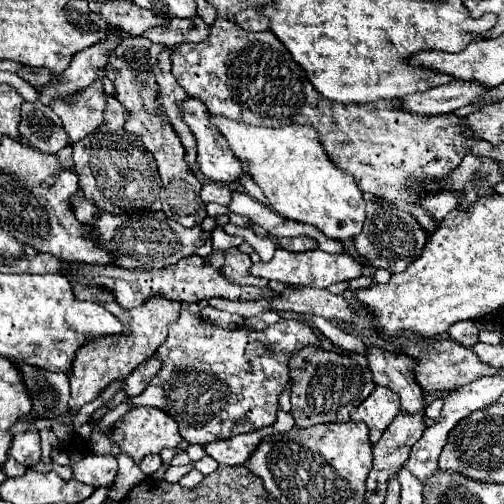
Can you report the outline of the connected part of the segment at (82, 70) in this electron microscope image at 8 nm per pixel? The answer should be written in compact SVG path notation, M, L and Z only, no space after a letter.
M112 28L102 42L84 48L82 52L76 52L68 70L64 70L64 80L60 80L60 84L52 84L48 92L38 92L40 102L48 106L50 100L54 98L70 98L76 90L90 86L96 80L96 68L104 68L108 64L110 54L116 50L116 46L128 36L130 34L120 28Z

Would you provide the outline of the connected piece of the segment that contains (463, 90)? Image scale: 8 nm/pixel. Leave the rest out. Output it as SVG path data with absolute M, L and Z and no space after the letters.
M454 80L450 84L434 86L432 90L426 90L426 92L416 92L416 94L398 98L398 104L402 104L402 108L412 114L428 114L428 116L448 114L470 104L472 96L478 96L484 90L486 90L484 86Z

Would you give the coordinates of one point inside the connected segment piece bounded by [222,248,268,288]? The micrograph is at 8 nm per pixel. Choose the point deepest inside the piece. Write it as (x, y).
(236, 268)

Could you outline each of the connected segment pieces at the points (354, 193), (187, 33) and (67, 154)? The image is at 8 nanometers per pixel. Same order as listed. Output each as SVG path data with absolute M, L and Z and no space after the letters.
M208 116L218 132L228 140L234 156L248 164L248 174L262 188L270 208L274 208L280 216L302 224L312 224L328 238L340 242L360 234L366 220L366 202L362 192L356 188L352 176L340 172L330 162L320 146L318 132L312 126L290 124L266 128L242 124L226 116Z
M198 16L194 18L172 18L166 26L154 26L142 32L142 38L148 38L154 44L176 46L184 42L202 42L208 36L208 28Z
M70 146L58 152L58 162L60 162L60 166L62 166L64 170L70 170L70 172L76 174L76 168L74 168L74 162L72 162L72 148L70 148Z

